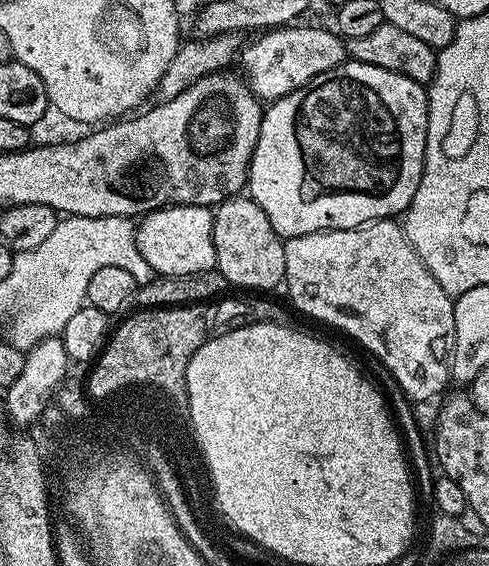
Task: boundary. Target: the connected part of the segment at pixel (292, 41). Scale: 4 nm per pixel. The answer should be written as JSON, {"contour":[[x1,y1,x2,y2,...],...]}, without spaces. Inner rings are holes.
{"contour":[[281,26,263,31,251,39,255,39,251,44,249,41,241,49,241,75,255,96,263,102,273,102,300,90,300,86,312,82,312,78,346,63,348,59,343,37,337,31,294,27,298,26]]}

